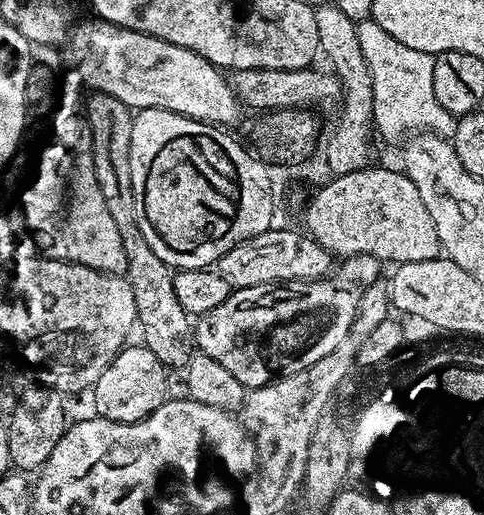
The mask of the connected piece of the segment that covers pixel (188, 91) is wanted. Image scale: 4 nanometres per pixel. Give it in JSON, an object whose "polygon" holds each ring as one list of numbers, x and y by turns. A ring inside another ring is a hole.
{"polygon":[[76,20,61,49,64,63,71,68,72,75,84,85,84,90,113,95,113,99,121,99,121,103,125,103,133,111,168,109,177,115,185,115,194,121,205,121,216,127,231,127,227,125,238,123,240,101,231,90,230,80,224,76,218,65,209,63,209,59,197,55,197,51,177,47,177,43,165,43,165,39,117,27,108,21,90,20]]}

